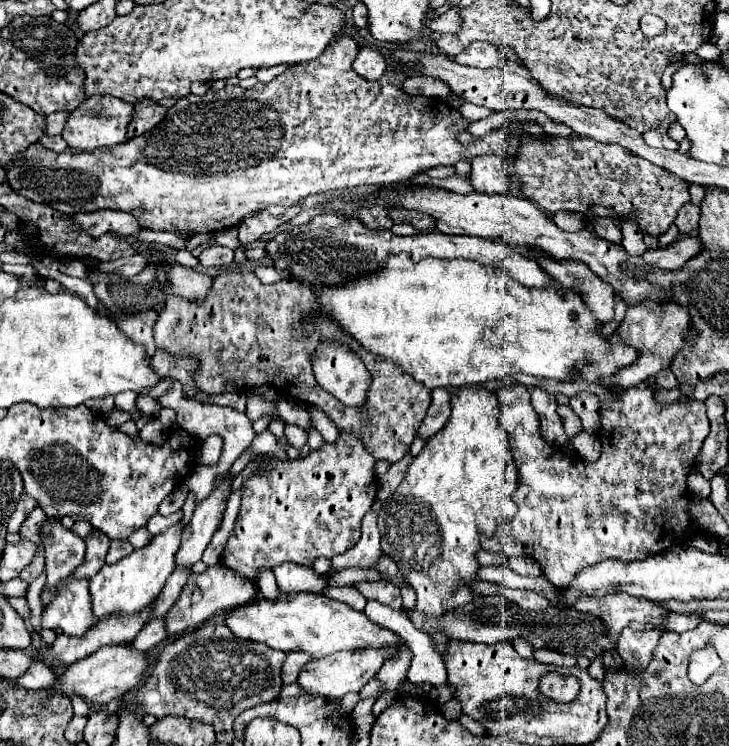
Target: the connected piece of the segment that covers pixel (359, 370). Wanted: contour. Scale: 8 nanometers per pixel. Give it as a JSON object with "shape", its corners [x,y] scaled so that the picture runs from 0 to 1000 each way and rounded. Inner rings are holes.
{"shape":[[[438,462],[429,476],[429,499],[439,519],[473,544],[501,543],[501,524],[509,513],[509,503],[498,484],[476,465]]]}

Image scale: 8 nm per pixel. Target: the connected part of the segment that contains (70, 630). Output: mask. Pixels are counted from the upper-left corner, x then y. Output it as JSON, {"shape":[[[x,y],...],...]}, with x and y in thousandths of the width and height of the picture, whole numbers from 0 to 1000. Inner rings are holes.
{"shape":[[[97,776],[78,795],[75,803],[62,814],[59,840],[78,843],[88,838],[88,850],[110,854],[130,835],[125,824],[125,800],[119,776]]]}

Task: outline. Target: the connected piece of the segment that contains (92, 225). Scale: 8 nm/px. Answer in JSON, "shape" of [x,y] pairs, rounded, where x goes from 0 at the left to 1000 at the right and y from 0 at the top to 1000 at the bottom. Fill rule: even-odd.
{"shape":[[[152,280],[128,283],[125,288],[119,288],[119,286],[97,288],[97,294],[108,304],[114,304],[114,310],[119,310],[125,318],[136,318],[141,312],[160,312],[160,315],[174,318],[193,307],[182,288],[166,286],[166,283],[152,283]]]}

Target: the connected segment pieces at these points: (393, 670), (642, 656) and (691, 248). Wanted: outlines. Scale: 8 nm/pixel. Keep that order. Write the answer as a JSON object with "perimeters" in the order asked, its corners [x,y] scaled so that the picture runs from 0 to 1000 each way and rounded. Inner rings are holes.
{"perimeters":[[[[553,870],[545,881],[534,883],[531,889],[525,889],[525,894],[520,897],[520,902],[514,905],[514,910],[509,910],[498,924],[495,924],[495,934],[509,934],[517,929],[520,918],[528,921],[531,926],[542,926],[547,921],[547,916],[558,908],[558,897],[564,891],[564,873]]],[[[857,840],[849,854],[849,870],[860,870],[860,873],[852,873],[855,891],[868,902],[882,899],[893,886],[893,878],[896,878],[896,870],[901,867],[904,854],[907,854],[904,843],[868,846]]],[[[948,315],[948,318],[934,318],[926,326],[915,331],[901,331],[893,334],[882,342],[885,353],[904,358],[904,361],[934,361],[948,345],[962,339],[962,320]]]]}

